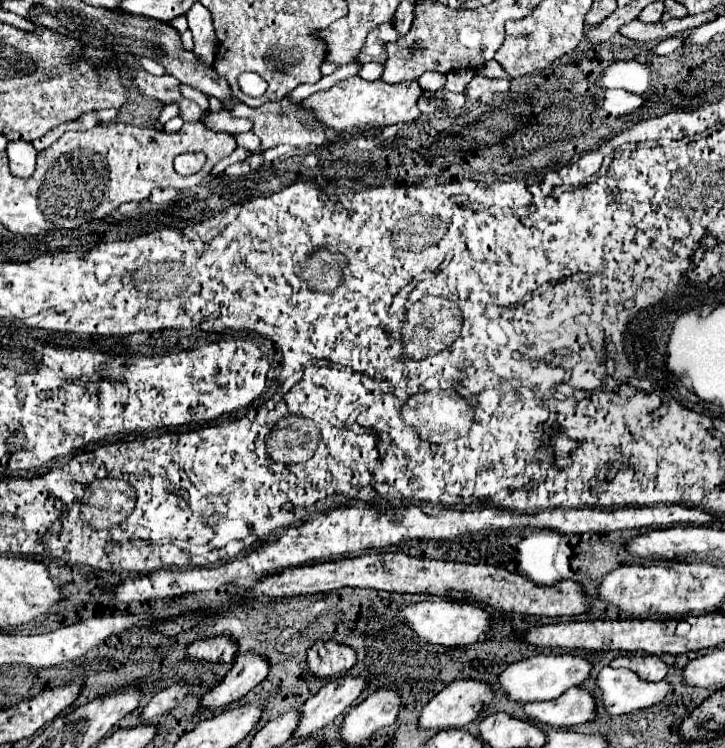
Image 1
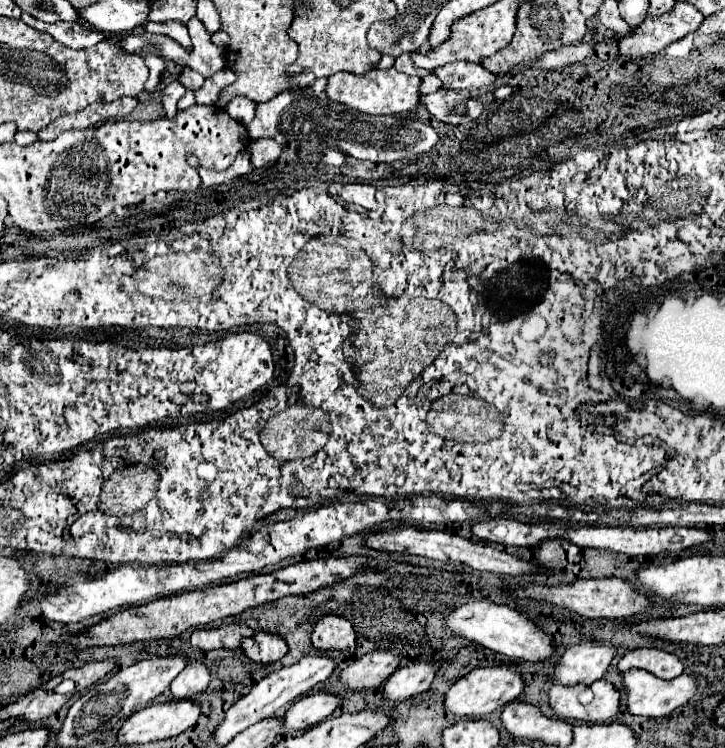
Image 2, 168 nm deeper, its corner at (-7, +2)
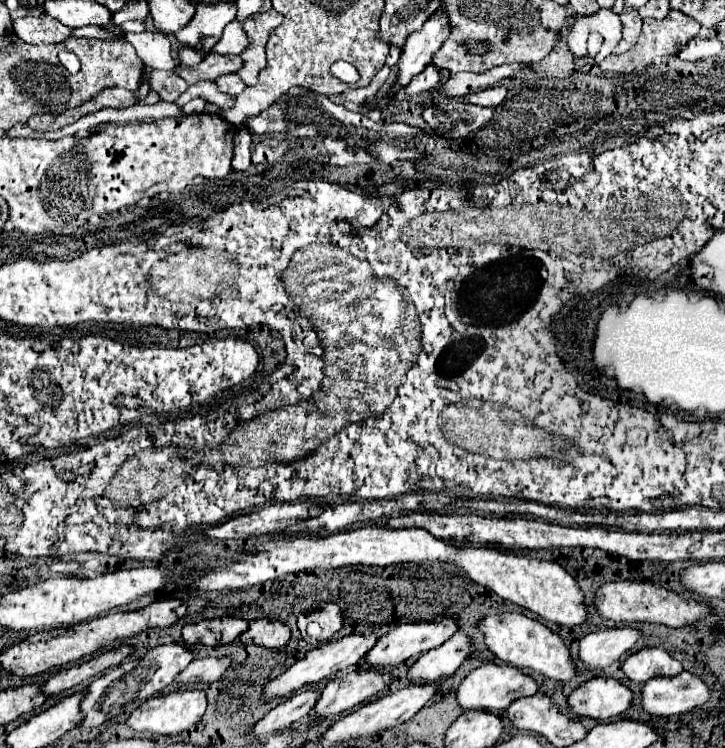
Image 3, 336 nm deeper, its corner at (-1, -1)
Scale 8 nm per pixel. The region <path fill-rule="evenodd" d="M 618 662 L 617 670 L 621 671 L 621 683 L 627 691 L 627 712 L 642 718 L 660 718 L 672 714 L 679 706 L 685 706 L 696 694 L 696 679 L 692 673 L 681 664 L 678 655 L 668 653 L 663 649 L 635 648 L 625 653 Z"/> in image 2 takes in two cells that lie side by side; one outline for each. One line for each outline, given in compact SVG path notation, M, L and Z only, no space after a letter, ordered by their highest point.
M635 648L620 658L616 668L621 672L639 668L655 675L658 679L671 680L686 671L678 655L663 649Z
M639 668L621 672L621 683L627 691L627 712L642 718L660 718L672 714L679 706L685 706L696 694L696 679L689 671L684 671L677 678L666 680L658 679L655 675Z

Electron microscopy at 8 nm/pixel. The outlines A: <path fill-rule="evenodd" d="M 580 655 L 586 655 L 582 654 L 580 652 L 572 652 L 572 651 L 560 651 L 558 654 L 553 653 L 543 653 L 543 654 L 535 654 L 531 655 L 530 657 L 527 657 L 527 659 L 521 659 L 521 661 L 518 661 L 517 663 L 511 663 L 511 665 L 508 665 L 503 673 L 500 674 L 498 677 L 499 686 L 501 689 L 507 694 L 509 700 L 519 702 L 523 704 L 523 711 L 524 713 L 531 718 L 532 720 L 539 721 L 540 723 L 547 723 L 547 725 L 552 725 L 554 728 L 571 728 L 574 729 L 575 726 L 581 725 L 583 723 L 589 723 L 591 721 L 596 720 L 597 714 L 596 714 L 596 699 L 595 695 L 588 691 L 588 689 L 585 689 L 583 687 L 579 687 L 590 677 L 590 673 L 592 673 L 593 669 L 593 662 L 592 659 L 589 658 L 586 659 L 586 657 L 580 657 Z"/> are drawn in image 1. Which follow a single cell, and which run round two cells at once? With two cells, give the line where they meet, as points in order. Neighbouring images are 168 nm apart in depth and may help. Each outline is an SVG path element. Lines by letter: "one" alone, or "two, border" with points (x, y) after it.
A: two, border (578, 686), (574, 685), (568, 688), (555, 699), (530, 701), (523, 704)

